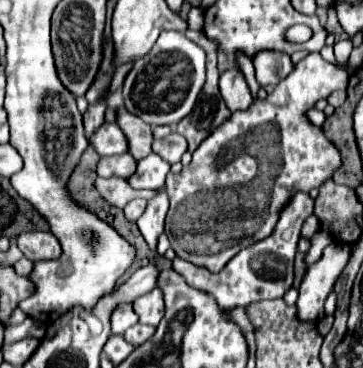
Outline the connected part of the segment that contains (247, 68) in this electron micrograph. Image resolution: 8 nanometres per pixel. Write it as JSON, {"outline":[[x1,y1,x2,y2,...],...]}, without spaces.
{"outline":[[240,55,238,59,240,59,240,67,242,67,242,73,244,73,244,79,246,79,246,83,248,83,250,91,252,91,252,97,258,99,260,85,258,85,258,81,256,81,256,77,254,77,254,65,252,65,252,59,246,59,246,57,242,57,242,55]]}

